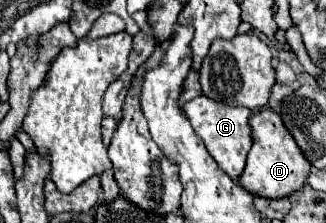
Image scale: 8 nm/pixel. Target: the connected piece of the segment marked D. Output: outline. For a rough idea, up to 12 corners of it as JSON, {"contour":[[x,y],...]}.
{"contour":[[270,107],[250,117],[240,185],[262,197],[300,189],[310,163]]}

